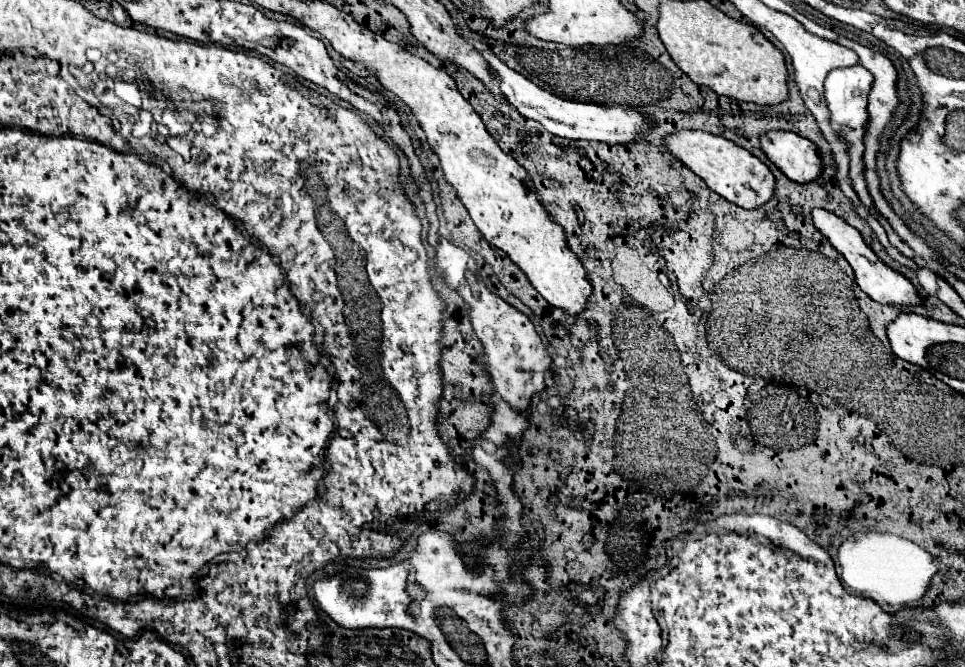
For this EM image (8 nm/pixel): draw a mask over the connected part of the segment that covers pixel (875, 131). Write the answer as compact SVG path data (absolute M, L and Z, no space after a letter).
M824 30L822 36L828 38L828 40L838 42L838 44L850 48L850 50L854 50L858 54L858 64L868 68L868 72L874 76L874 84L872 84L872 90L870 90L870 96L868 96L870 122L866 126L864 140L868 136L868 140L876 142L874 144L874 158L876 158L878 136L882 134L884 126L888 124L888 120L892 116L892 110L898 104L898 98L896 98L896 78L898 78L896 68L884 54L878 54L878 52L874 52L870 48L864 48L858 42L852 42L848 38L844 38L844 36L838 36L832 30Z

